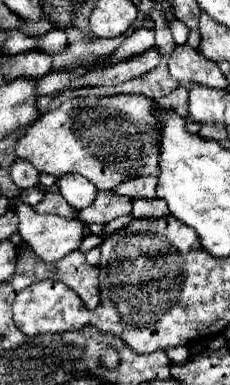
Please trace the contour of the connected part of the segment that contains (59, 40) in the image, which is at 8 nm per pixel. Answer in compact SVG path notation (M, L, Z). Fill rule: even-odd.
M49 30L49 32L45 32L45 34L41 34L41 36L33 36L35 40L37 40L37 44L39 44L39 48L43 50L43 52L49 52L49 54L57 54L57 52L61 52L65 46L67 46L67 36L65 36L65 32L61 32L61 30Z

